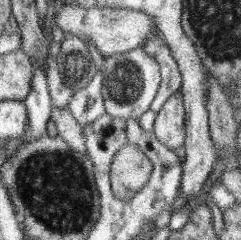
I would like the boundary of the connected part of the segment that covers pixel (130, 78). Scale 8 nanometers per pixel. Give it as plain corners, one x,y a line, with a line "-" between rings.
143,49
129,50
120,54
111,54
104,60
101,69
106,113
122,119
139,119
158,92
161,75
160,65
153,55

